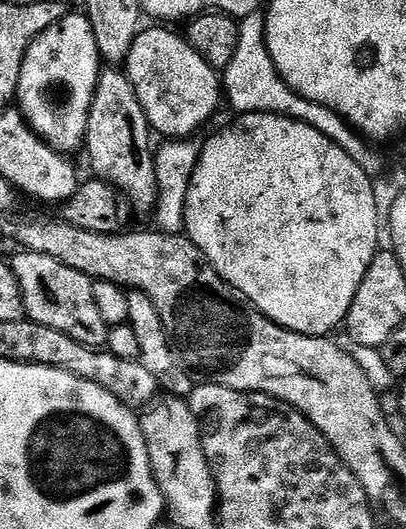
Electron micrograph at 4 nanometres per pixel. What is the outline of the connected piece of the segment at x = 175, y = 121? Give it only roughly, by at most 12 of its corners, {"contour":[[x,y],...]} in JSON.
{"contour":[[142,28],[123,64],[150,130],[189,139],[223,81],[172,28]]}

